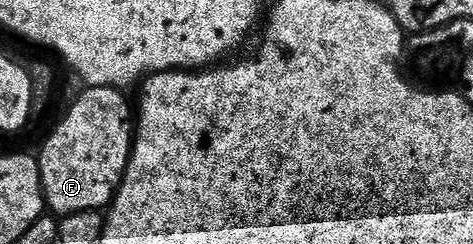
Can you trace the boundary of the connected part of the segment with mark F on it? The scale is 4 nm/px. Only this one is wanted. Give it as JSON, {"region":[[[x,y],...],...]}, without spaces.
{"region":[[[88,87],[83,91],[87,92],[76,98],[75,105],[64,114],[63,121],[44,142],[43,153],[37,156],[43,199],[46,207],[59,216],[106,209],[115,199],[119,183],[123,180],[123,171],[127,169],[127,160],[131,157],[133,108],[127,105],[124,93],[117,88]]]}

